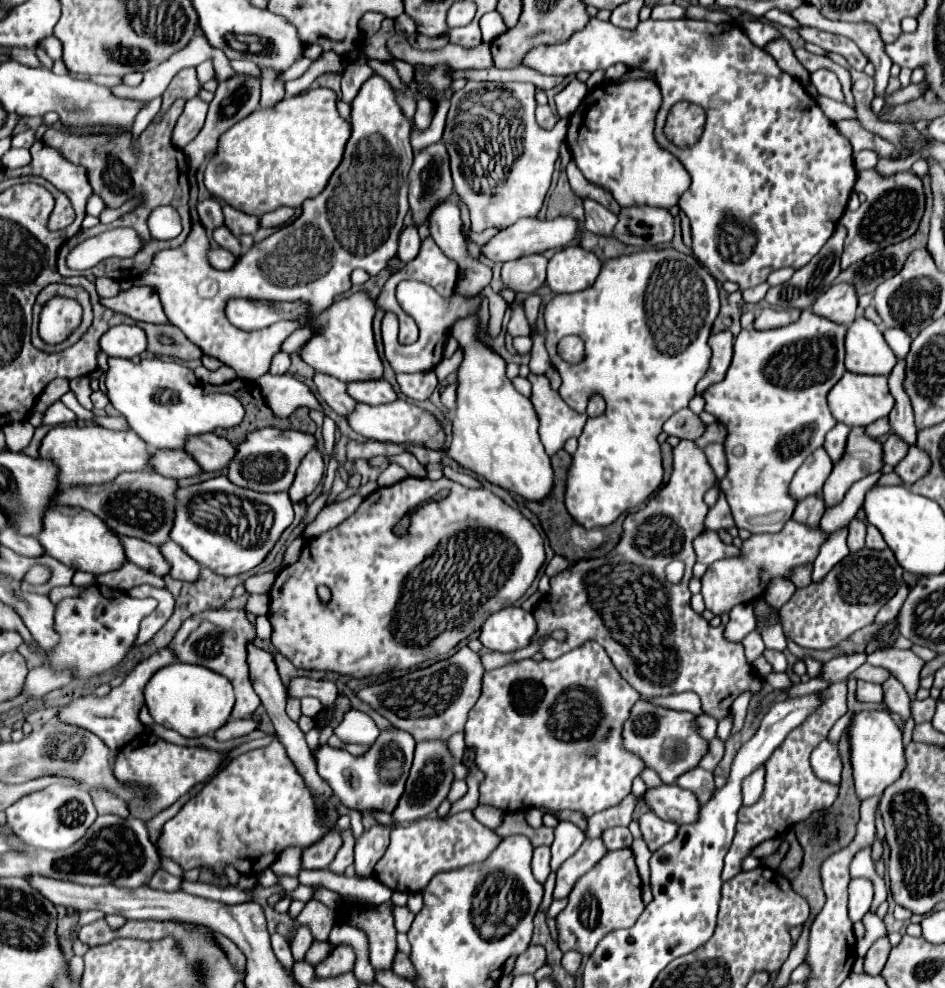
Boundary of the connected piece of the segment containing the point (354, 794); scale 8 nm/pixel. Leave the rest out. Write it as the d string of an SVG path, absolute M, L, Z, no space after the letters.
M398 728L380 730L380 736L370 746L370 750L362 756L352 756L338 748L318 748L314 756L318 760L320 776L332 786L336 798L352 808L352 810L386 810L392 812L404 792L404 784L410 772L414 740L408 732L400 732Z

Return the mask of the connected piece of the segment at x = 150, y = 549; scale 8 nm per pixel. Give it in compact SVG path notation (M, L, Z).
M122 536L120 542L124 544L124 554L136 566L140 566L144 570L150 570L150 572L154 572L158 576L166 576L170 572L170 566L164 560L164 556L160 554L158 546L152 546L148 542L144 542L144 540L128 538L128 536Z

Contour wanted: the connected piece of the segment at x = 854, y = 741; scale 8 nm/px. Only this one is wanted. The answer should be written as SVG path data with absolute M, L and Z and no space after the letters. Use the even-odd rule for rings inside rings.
M860 710L852 714L850 726L846 728L850 742L850 762L856 782L856 794L860 800L880 796L886 786L896 782L904 770L904 746L902 732L888 712L882 710Z

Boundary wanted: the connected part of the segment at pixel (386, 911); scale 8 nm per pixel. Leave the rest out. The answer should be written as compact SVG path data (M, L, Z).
M342 900L336 908L336 922L360 928L368 938L368 956L374 970L390 970L396 948L396 928L394 928L394 904L392 900L378 904L374 908Z

